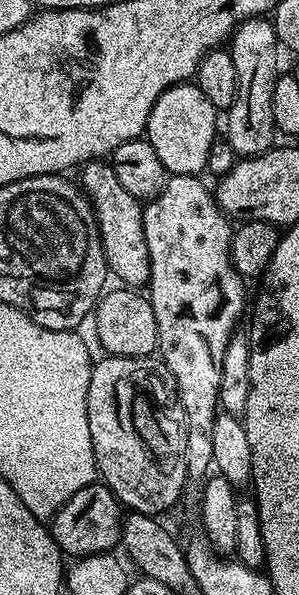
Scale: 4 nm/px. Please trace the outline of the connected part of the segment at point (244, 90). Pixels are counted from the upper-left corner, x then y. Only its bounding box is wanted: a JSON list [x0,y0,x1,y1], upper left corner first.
[224,17,280,157]

